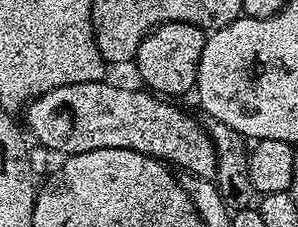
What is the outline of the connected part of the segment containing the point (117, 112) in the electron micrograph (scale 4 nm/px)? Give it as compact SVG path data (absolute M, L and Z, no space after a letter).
M111 81L77 83L52 89L43 95L35 95L24 108L24 127L33 142L46 146L58 157L69 157L80 153L92 153L96 149L128 149L149 155L179 172L213 180L216 173L216 149L212 137L201 122L197 123L186 111L177 107L177 102L167 101L149 90L133 91L130 87L117 87Z

